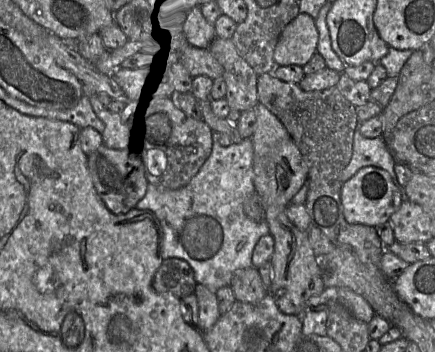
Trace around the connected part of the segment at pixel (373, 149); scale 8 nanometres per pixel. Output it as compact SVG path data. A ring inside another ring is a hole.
M358 126L354 131L352 156L348 165L340 175L342 183L349 180L359 169L366 166L375 166L384 169L391 177L392 182L400 189L402 201L407 199L403 187L397 181L394 171L396 160L381 138L365 138L361 135Z

